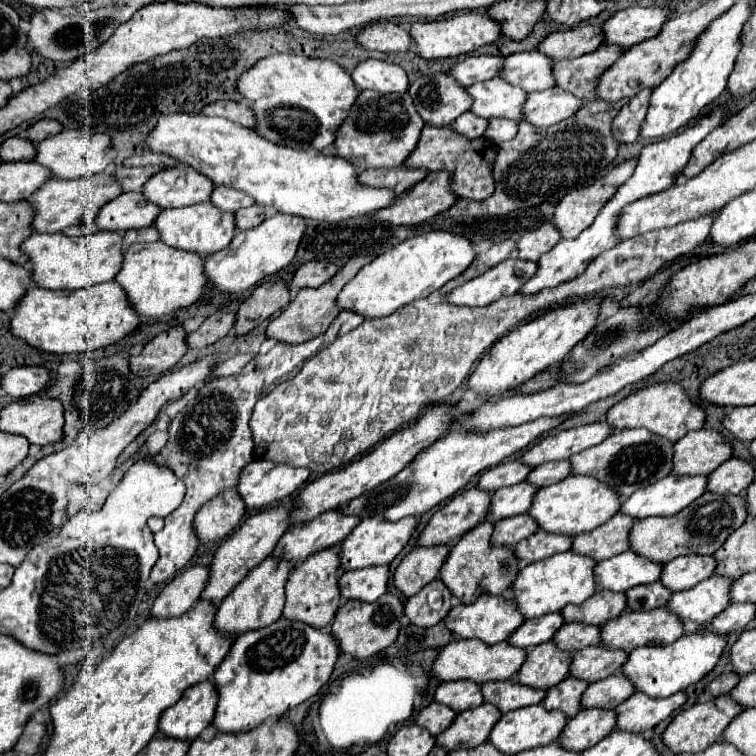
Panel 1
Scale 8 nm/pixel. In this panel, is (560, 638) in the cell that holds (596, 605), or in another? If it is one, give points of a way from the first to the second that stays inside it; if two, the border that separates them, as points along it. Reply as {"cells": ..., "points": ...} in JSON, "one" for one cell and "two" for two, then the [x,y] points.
{"cells":"two","points":[[564,623],[570,624],[571,622],[576,622],[600,627]]}

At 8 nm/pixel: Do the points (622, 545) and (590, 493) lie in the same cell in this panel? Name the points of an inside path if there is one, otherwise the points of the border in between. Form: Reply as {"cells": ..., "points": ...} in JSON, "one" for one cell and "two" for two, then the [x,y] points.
{"cells":"two","points":[[572,537],[598,528],[618,513]]}

